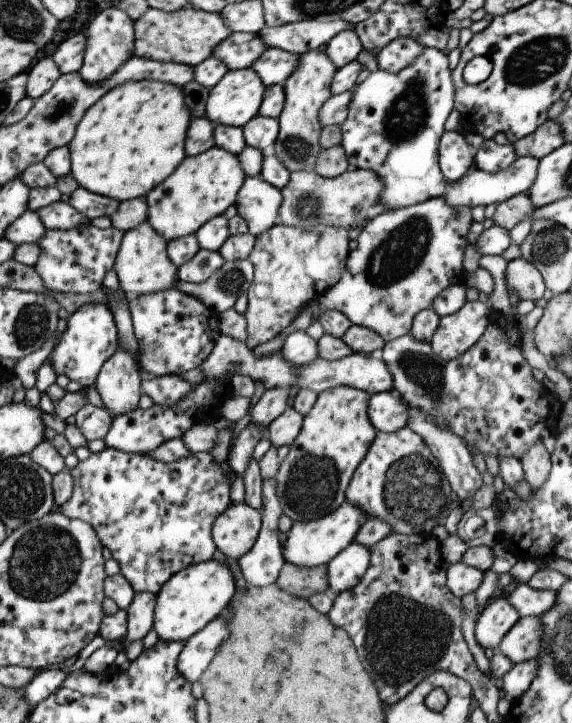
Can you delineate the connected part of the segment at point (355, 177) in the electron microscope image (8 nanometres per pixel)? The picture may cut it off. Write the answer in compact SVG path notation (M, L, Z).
M369 169L345 171L335 178L323 178L314 170L292 172L287 184L280 190L282 201L277 222L307 230L317 225L345 230L360 228L374 216L388 210L379 200L383 187L383 179Z

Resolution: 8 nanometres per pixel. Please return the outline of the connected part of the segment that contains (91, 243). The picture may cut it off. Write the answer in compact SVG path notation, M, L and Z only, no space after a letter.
M90 224L64 231L46 230L37 244L40 253L34 264L43 286L51 293L89 294L102 288L105 273L113 268L124 233L115 227L98 229Z

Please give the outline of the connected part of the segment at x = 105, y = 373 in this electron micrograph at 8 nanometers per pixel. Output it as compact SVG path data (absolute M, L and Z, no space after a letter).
M118 346L95 377L95 390L101 404L113 418L138 407L140 376L136 366L135 355L132 357Z

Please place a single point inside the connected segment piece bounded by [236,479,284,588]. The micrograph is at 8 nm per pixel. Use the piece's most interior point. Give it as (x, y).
(259, 566)

